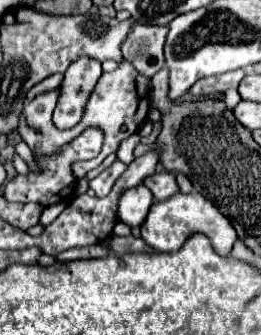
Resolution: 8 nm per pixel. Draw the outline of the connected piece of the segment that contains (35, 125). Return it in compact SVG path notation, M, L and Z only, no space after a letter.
M48 91L28 101L22 111L18 133L32 149L32 153L40 153L40 155L58 153L60 147L72 143L74 137L78 137L76 127L68 131L60 131L52 123L52 111L56 103L58 103L58 91Z

